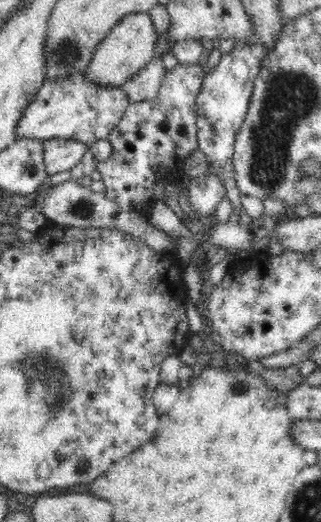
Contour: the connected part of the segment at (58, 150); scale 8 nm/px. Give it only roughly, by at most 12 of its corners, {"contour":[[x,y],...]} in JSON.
{"contour":[[72,139],[43,143],[48,175],[71,170],[89,145]]}

